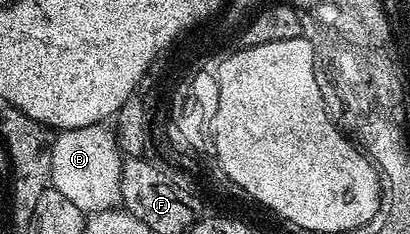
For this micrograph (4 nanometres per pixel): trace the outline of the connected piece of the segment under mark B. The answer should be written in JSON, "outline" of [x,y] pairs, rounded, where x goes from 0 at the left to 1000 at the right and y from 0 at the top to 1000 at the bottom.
{"outline":[[[237,530],[202,538],[183,556],[146,560],[137,573],[139,594],[134,585],[122,624],[127,654],[122,786],[139,821],[154,825],[163,859],[180,863],[183,885],[212,919],[273,897],[293,872],[295,855],[295,756],[302,684],[278,556],[261,547],[259,530]]]}

